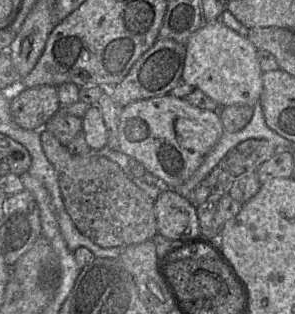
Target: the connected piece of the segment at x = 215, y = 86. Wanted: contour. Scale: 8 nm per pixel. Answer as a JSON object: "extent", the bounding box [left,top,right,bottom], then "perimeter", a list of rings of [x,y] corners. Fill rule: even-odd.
{"extent":[181,20,263,108],"perimeter":[[[221,20],[204,22],[186,44],[185,66],[181,79],[203,91],[222,108],[233,105],[255,106],[260,101],[263,89],[263,72],[257,51],[247,37],[242,37]]]}

